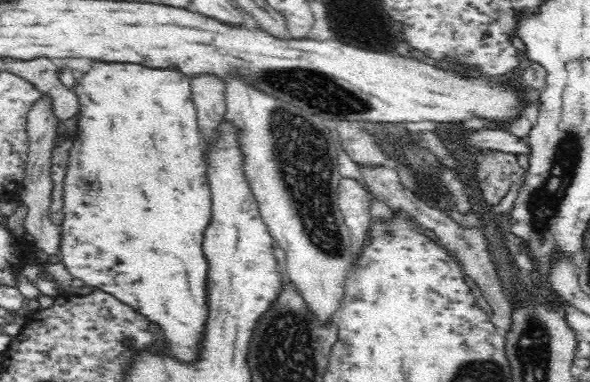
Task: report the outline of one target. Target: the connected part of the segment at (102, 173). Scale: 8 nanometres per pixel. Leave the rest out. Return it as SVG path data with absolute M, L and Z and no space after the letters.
M93 58L89 62L89 68L85 72L79 74L79 80L75 78L75 86L71 88L73 91L73 96L77 99L77 110L75 110L75 118L77 118L77 131L75 136L71 138L69 142L69 152L67 158L61 160L61 165L63 165L63 178L61 178L61 188L55 188L55 195L61 197L61 218L59 218L59 236L57 236L57 252L55 252L55 261L61 262L65 266L65 270L71 274L73 277L80 278L83 280L84 284L89 286L96 286L109 294L116 295L117 298L121 299L121 302L126 302L131 305L135 310L138 310L141 314L144 314L149 321L157 323L167 343L169 343L169 349L173 351L173 355L179 357L179 359L185 359L189 361L198 350L198 335L202 330L202 325L205 321L205 303L203 303L203 280L205 280L205 259L203 259L203 253L201 253L201 230L203 226L207 224L209 220L209 187L205 184L205 161L201 160L201 140L202 133L198 127L198 123L195 116L195 107L193 107L193 101L191 101L191 89L189 86L189 81L187 81L187 75L181 72L176 66L145 66L139 62L105 62L104 60L97 60Z

